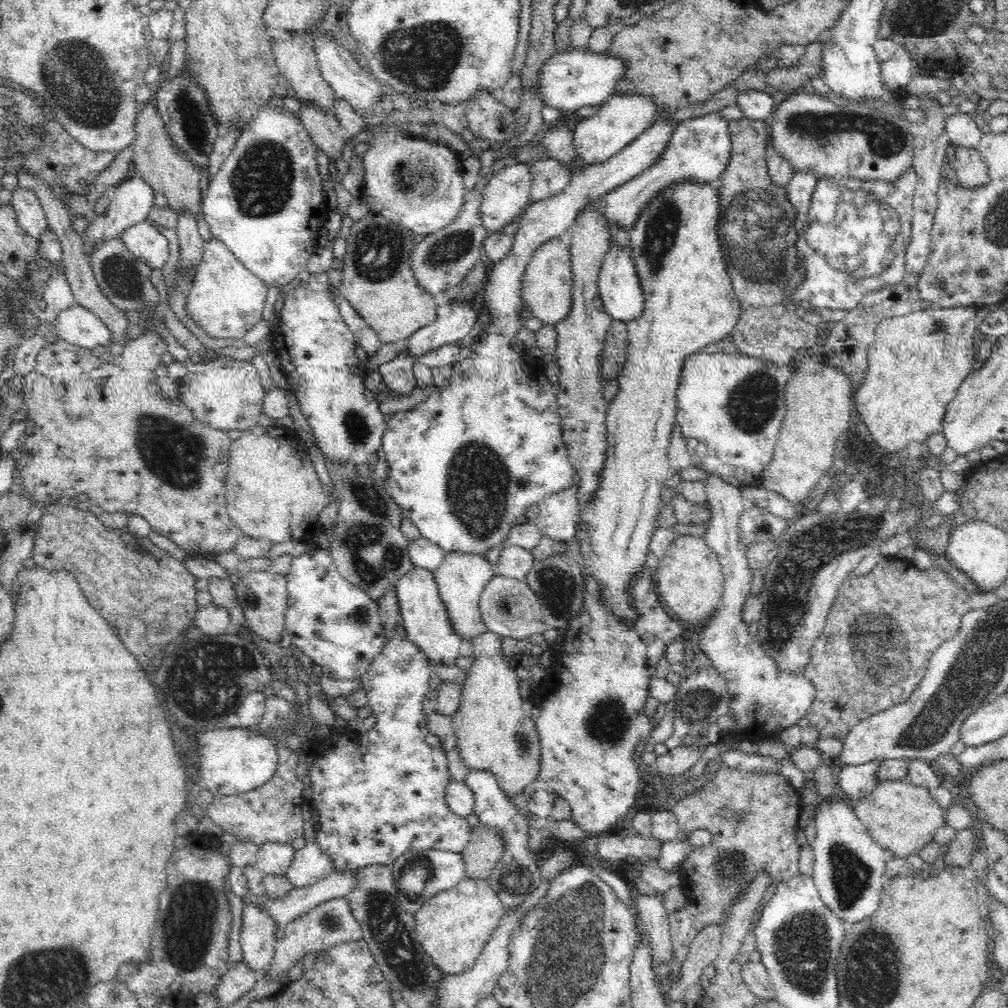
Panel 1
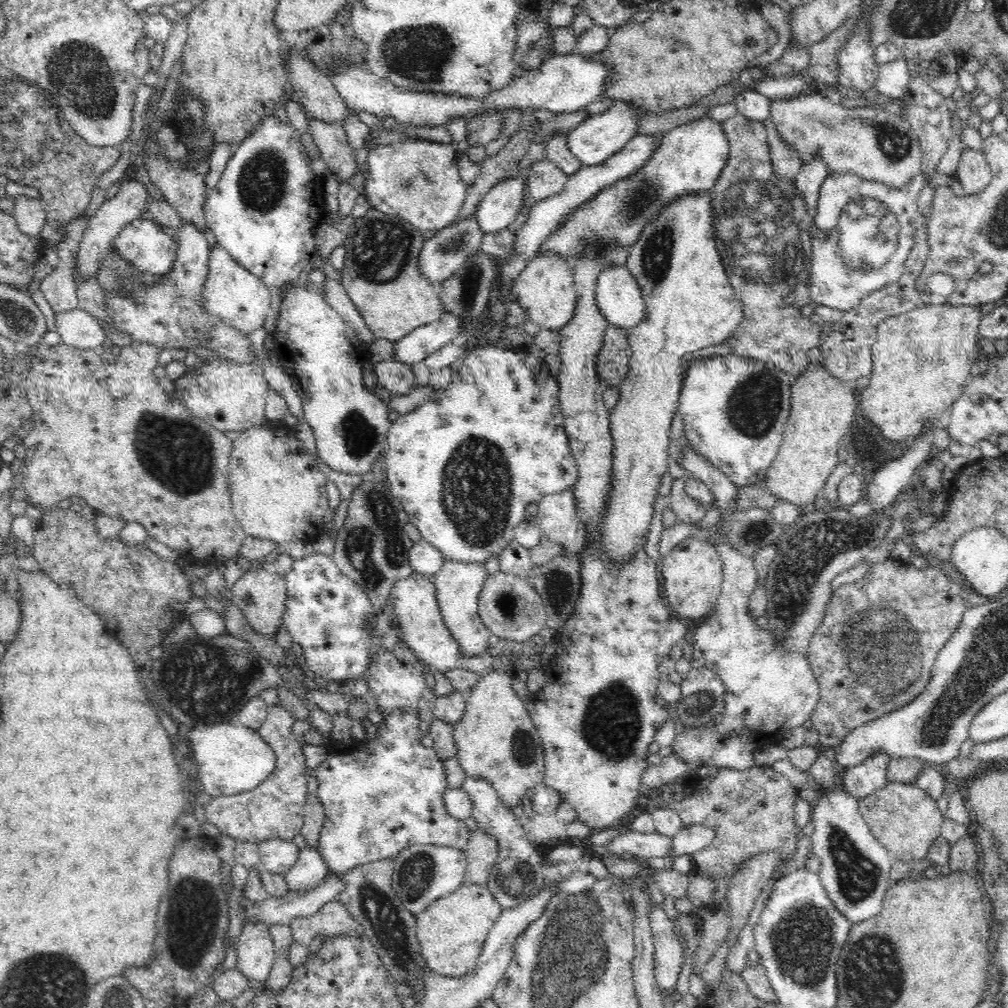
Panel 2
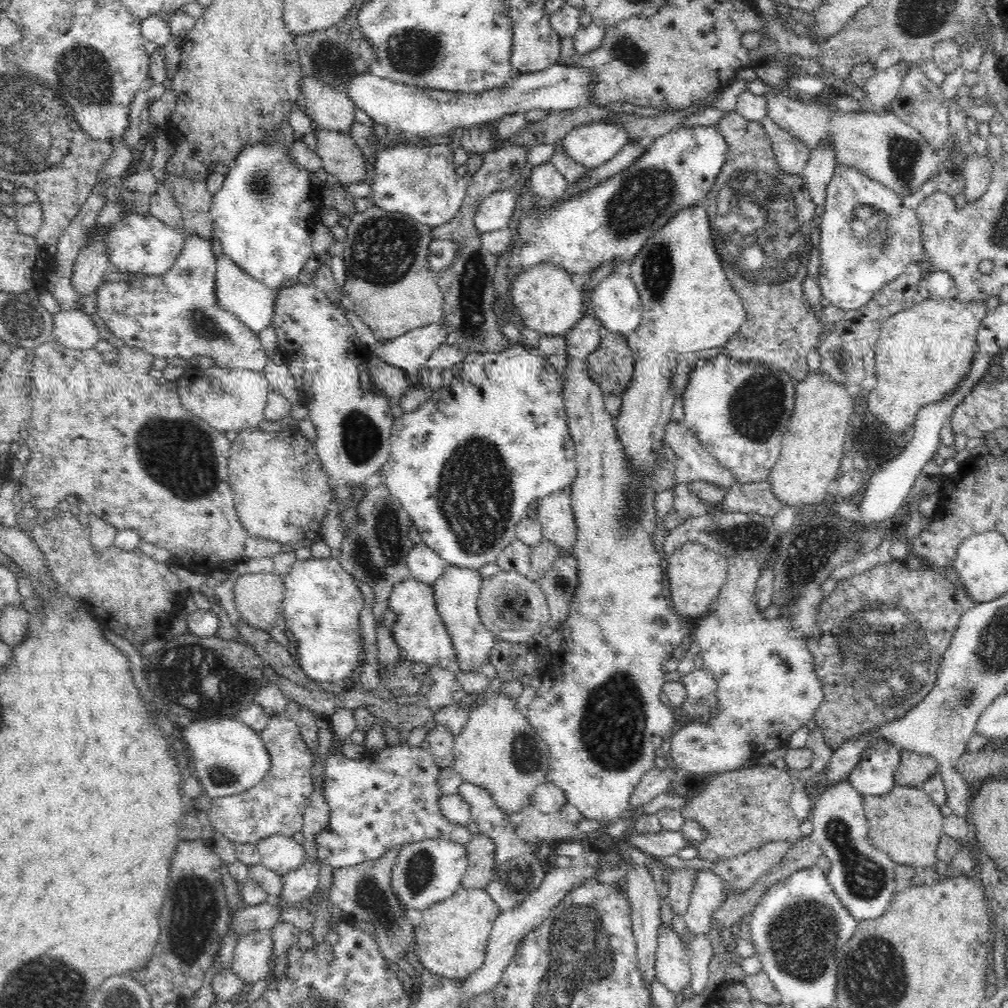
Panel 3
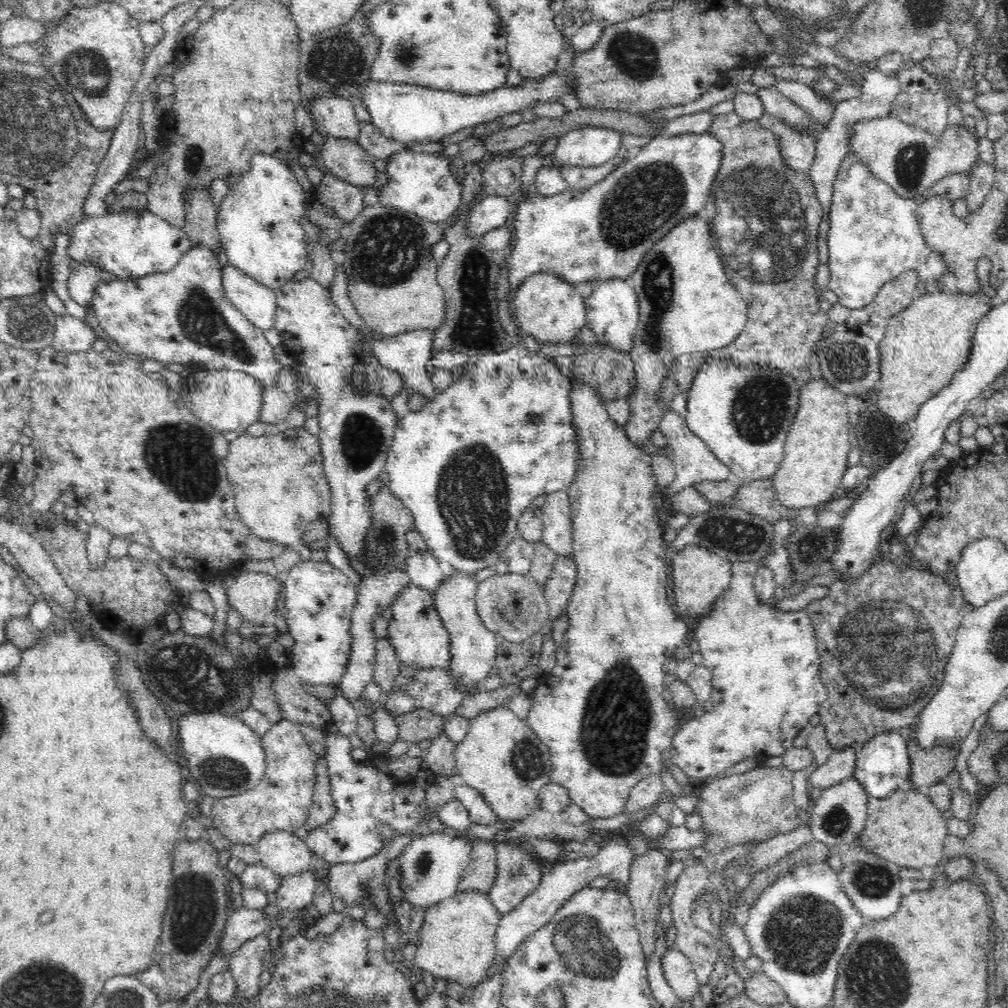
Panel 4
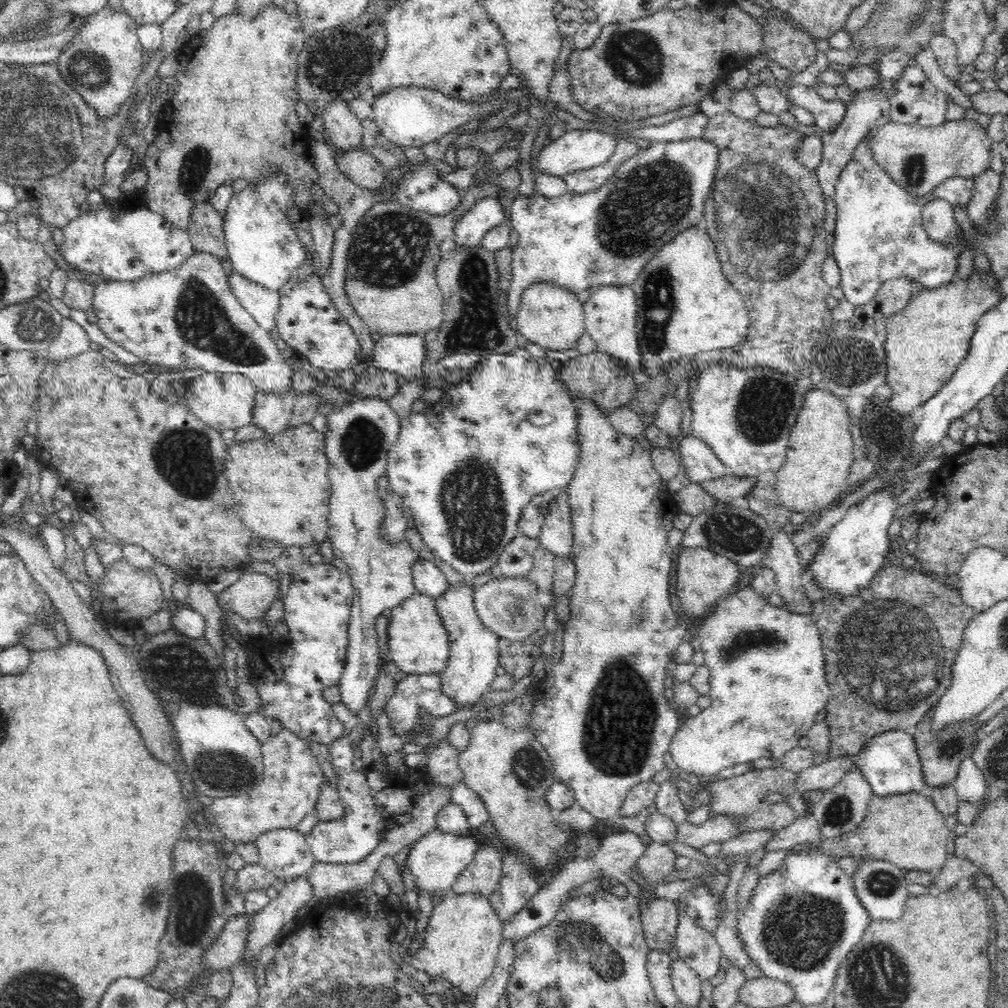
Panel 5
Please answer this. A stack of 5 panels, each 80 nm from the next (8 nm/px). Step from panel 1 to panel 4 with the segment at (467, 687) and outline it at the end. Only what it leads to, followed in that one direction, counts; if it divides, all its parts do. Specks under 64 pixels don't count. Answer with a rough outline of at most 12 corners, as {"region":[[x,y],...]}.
{"region":[[500,705],[470,720],[456,768],[498,820],[525,819],[550,751]]}

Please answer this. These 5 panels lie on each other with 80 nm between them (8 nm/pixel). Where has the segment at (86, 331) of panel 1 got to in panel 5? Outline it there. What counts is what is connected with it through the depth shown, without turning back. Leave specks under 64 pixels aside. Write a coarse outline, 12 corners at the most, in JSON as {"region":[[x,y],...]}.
{"region":[[63,318],[59,335],[45,352],[60,362],[90,350],[80,324]]}

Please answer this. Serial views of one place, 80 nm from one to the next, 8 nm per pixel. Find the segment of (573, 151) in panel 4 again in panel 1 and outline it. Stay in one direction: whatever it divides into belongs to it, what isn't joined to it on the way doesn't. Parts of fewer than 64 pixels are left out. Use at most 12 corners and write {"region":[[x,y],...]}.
{"region":[[614,94],[573,127],[585,164],[606,162],[658,118],[646,95]]}

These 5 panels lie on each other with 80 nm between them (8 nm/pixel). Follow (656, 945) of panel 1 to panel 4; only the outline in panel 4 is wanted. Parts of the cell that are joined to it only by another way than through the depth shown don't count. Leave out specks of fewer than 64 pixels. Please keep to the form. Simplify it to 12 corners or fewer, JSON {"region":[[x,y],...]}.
{"region":[[676,946],[662,956],[668,985],[680,1002],[700,992],[690,960]]}

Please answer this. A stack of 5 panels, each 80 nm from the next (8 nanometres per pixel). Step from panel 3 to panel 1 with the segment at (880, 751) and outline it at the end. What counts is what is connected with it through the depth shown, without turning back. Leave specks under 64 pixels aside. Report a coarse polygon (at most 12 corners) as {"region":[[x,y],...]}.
{"region":[[880,761],[844,766],[839,796],[855,802],[880,783]]}

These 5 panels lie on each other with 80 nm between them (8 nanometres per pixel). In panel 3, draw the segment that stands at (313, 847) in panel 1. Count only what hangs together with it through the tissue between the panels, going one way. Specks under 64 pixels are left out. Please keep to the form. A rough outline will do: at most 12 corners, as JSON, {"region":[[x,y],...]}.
{"region":[[306,856],[282,876],[281,902],[296,904],[318,888],[320,866]]}

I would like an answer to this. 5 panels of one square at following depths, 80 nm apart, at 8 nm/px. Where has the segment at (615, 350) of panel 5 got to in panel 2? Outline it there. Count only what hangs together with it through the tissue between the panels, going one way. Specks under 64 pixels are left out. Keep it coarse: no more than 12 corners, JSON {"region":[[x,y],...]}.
{"region":[[626,264],[602,269],[595,297],[610,326],[644,318],[638,281]]}

